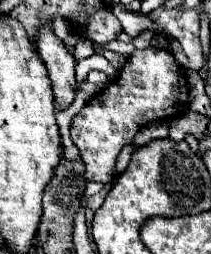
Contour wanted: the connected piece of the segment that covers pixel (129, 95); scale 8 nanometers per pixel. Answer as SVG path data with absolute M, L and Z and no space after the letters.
M135 49L133 55L127 57L127 63L119 71L117 79L111 81L101 93L97 93L75 117L71 123L71 139L77 145L81 153L81 161L85 163L85 181L99 181L99 183L111 183L113 181L113 167L117 161L117 155L121 149L133 141L137 131L157 119L171 119L179 117L181 113L186 113L189 109L189 91L184 68L179 67L179 63L173 59L171 51L165 49Z

